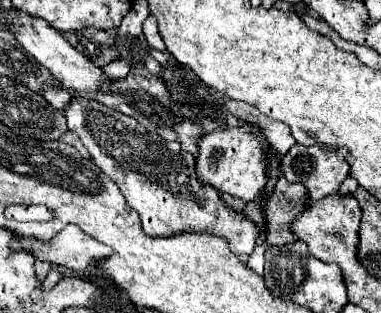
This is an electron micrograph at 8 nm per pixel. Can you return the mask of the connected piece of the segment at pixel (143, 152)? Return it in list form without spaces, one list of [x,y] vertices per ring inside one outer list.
[[[73,99],[65,109],[67,125],[79,135],[95,165],[111,177],[127,199],[127,205],[141,217],[149,237],[173,237],[177,233],[211,233],[229,241],[235,255],[249,255],[255,249],[259,227],[243,213],[227,209],[219,191],[201,185],[195,173],[195,157],[185,153],[179,141],[163,141],[147,133],[133,117],[99,105],[89,99]]]

